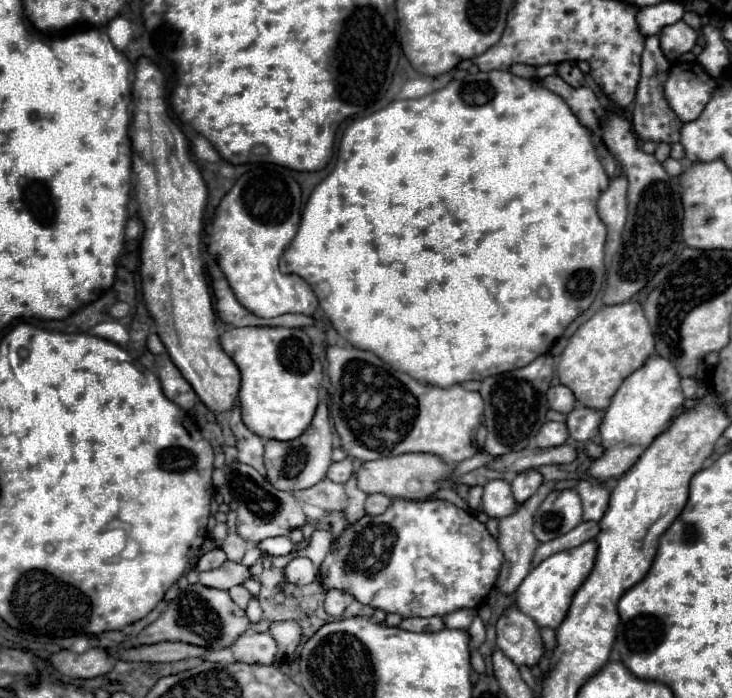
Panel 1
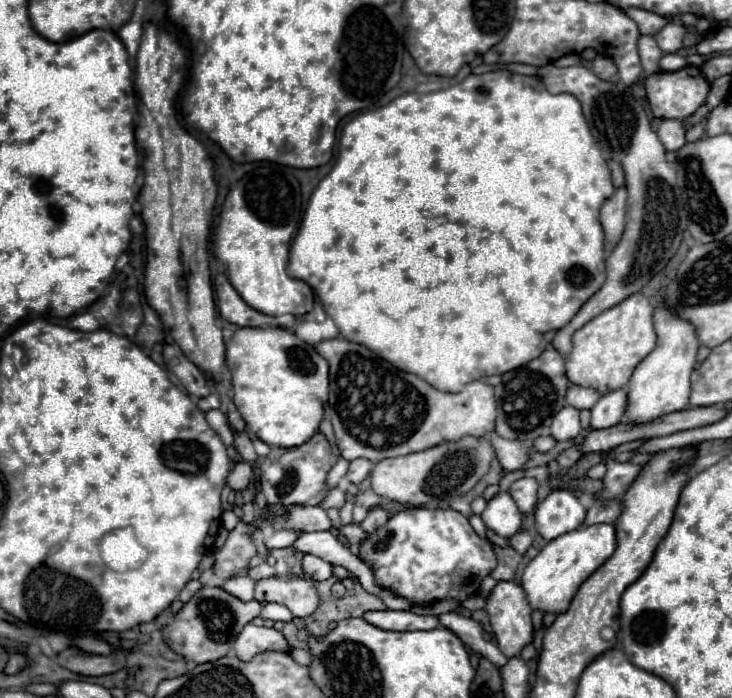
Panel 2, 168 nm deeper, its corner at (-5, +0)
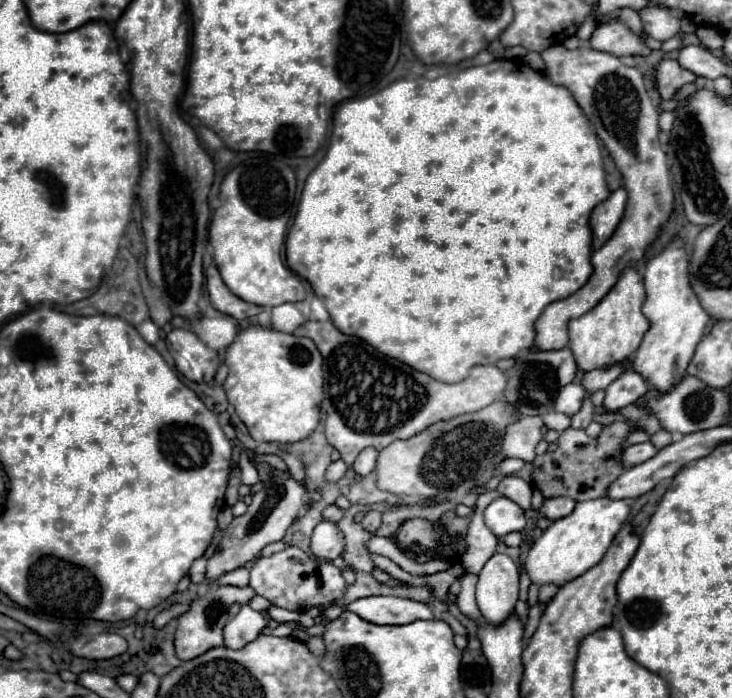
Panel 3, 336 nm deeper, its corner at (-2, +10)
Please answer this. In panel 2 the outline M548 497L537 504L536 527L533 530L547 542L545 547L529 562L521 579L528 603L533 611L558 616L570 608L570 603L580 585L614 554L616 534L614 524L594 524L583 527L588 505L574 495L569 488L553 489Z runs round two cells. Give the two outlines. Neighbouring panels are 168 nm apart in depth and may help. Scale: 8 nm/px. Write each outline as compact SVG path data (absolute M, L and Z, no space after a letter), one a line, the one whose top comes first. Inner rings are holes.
M569 488L553 489L546 493L548 497L537 504L536 527L533 530L550 542L564 533L570 533L583 526L588 505L582 505L583 499L574 495Z
M594 524L580 526L570 533L564 533L547 542L545 547L529 562L521 579L528 603L533 611L558 616L570 608L570 603L580 585L614 554L616 534L614 524Z

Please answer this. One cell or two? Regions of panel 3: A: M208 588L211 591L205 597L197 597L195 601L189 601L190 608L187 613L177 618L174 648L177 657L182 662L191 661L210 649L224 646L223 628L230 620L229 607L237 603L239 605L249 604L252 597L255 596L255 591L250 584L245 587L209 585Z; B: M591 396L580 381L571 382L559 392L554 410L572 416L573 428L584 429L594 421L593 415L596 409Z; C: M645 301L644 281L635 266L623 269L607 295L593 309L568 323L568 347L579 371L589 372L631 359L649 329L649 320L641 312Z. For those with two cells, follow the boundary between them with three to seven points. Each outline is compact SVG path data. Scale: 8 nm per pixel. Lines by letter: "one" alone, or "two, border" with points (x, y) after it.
A: one
B: two, border (588, 394), (583, 399), (578, 411), (572, 416)
C: one

